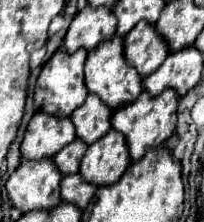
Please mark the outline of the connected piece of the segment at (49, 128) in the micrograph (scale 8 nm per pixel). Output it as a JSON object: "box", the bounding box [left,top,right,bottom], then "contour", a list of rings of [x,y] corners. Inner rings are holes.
{"box":[20,112,76,160],"contour":[[[36,112],[26,128],[20,152],[26,160],[50,158],[76,138],[70,118]]]}

